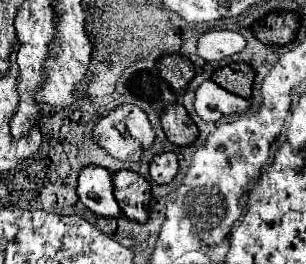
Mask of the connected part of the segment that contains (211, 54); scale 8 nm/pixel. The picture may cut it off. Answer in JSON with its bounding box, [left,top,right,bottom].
[198,30,246,62]

